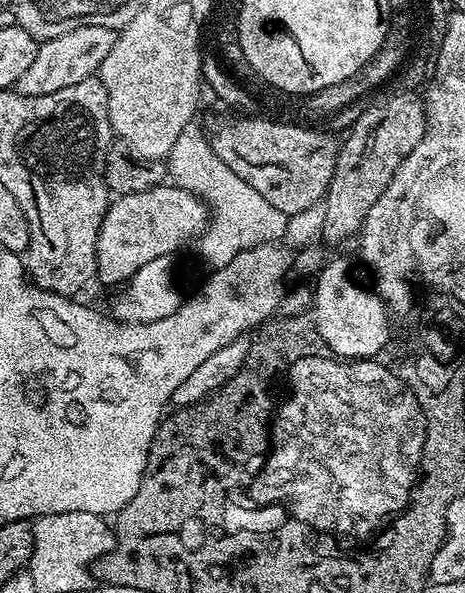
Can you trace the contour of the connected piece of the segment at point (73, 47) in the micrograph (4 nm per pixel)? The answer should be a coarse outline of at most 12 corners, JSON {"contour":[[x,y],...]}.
{"contour":[[82,26],[40,45],[21,72],[25,96],[92,77],[116,31]]}

